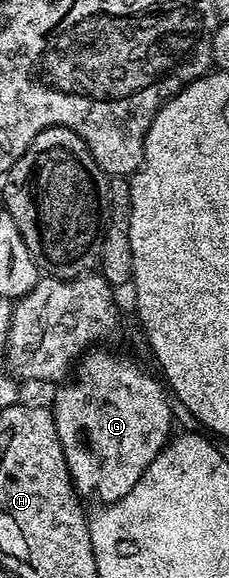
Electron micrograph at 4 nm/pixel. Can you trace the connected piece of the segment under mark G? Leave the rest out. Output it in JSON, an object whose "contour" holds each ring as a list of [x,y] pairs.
{"contour":[[[94,347],[82,354],[73,370],[72,380],[63,384],[59,388],[63,389],[55,395],[52,412],[75,489],[83,498],[95,497],[102,501],[98,503],[113,503],[124,499],[124,495],[140,483],[140,475],[148,471],[152,459],[156,459],[158,452],[171,440],[171,398],[167,386],[157,376],[154,378],[144,366],[137,365],[122,353],[102,348],[106,347]]]}

